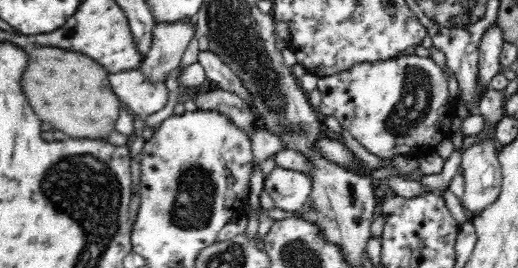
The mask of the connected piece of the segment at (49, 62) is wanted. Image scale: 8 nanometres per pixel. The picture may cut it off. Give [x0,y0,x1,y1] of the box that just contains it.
[19,44,121,138]

